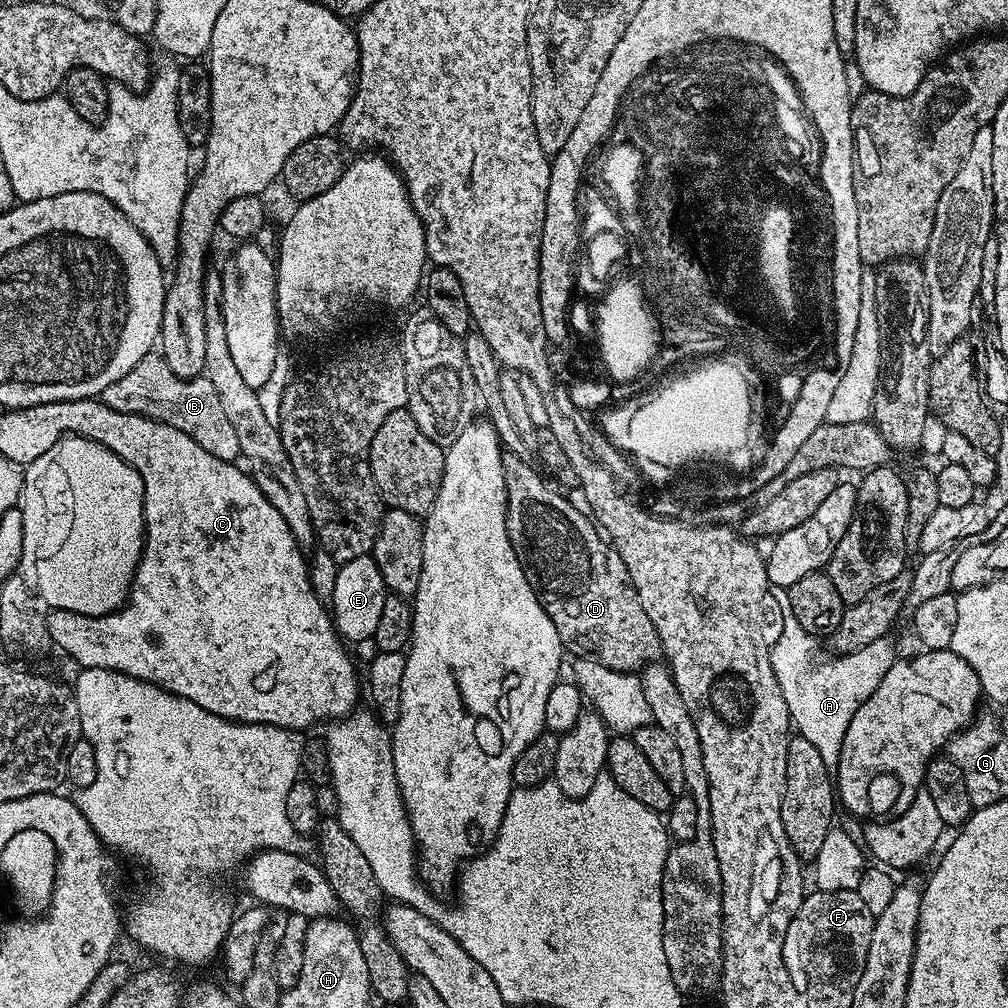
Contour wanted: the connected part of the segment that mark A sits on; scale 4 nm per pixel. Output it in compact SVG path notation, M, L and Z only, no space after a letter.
M786 610L782 614L782 634L778 634L778 642L774 642L770 654L774 678L778 678L795 731L817 747L829 770L835 769L841 756L842 738L855 710L878 688L886 670L897 659L898 652L892 649L890 641L875 640L870 646L862 646L862 650L832 654L829 660L821 662L816 658L817 641L802 630L792 612Z

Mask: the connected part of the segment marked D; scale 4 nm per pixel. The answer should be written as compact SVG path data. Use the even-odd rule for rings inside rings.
M504 452L502 470L506 474L506 530L517 558L527 571L528 581L540 599L540 605L548 611L548 617L558 630L565 653L576 658L597 660L612 671L624 673L635 673L645 664L659 661L662 653L658 630L654 630L654 622L650 622L646 610L642 610L642 602L638 602L630 574L626 574L626 562L622 562L601 529L590 519L589 513L584 510L579 512L567 500L567 495L557 491L547 479L544 481L531 466L518 454Z

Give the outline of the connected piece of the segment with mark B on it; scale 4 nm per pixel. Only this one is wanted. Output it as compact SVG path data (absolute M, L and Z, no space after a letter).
M159 351L147 352L142 362L130 370L130 374L118 382L110 382L102 393L102 399L106 406L119 412L139 412L142 416L163 420L165 424L190 434L190 438L194 438L202 450L210 450L214 458L235 461L240 456L238 434L234 434L234 426L230 426L218 393L207 376L201 374L191 380L182 380L174 374L174 370L170 370Z

